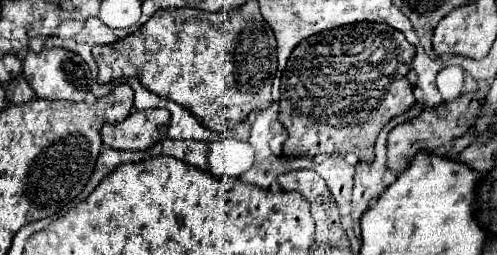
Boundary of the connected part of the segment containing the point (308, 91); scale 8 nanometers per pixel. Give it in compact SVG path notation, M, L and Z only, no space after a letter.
M351 23L343 27L329 29L327 33L317 33L301 41L281 75L281 93L285 93L285 101L281 97L283 109L305 109L303 113L291 113L291 123L287 125L287 141L283 143L283 155L303 157L303 155L331 155L331 153L355 153L361 161L373 161L373 145L391 117L405 113L413 103L413 87L405 79L411 69L411 61L415 55L415 47L407 43L403 33L391 29L383 23Z

